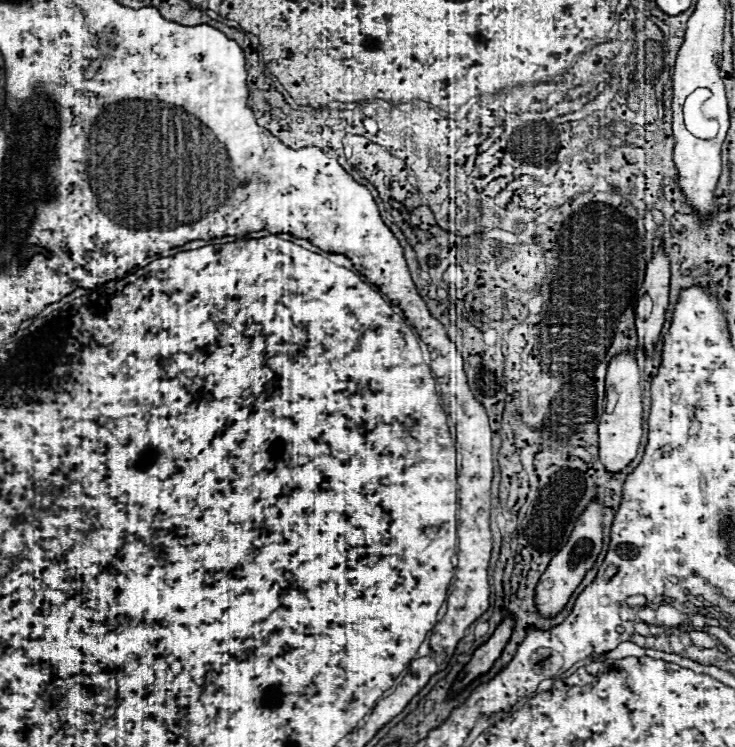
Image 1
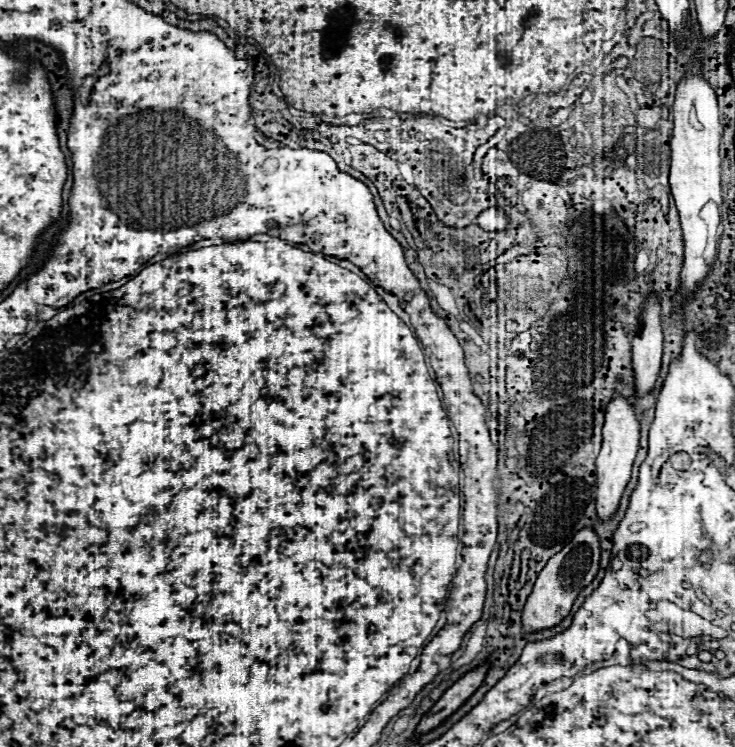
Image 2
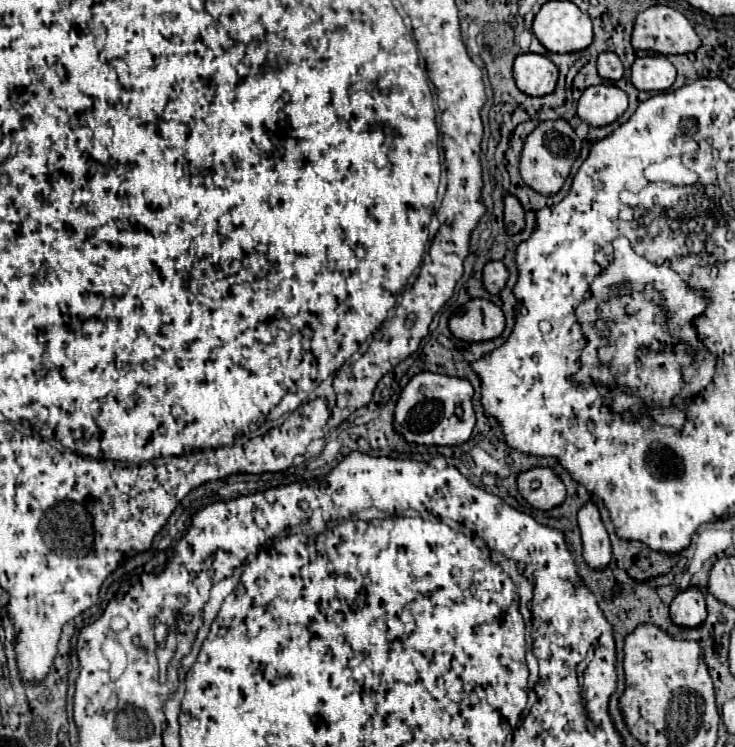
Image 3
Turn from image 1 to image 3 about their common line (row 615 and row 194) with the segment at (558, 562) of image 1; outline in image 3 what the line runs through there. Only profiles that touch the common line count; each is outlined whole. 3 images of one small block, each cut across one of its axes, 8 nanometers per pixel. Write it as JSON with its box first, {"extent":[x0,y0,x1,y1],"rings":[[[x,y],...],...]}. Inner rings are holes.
{"extent":[520,120,582,196],"rings":[[[566,120],[542,122],[524,142],[524,150],[520,158],[520,176],[538,194],[554,196],[568,180],[570,168],[578,160],[580,150],[582,150],[582,140],[576,136],[576,132],[570,128]]]}

